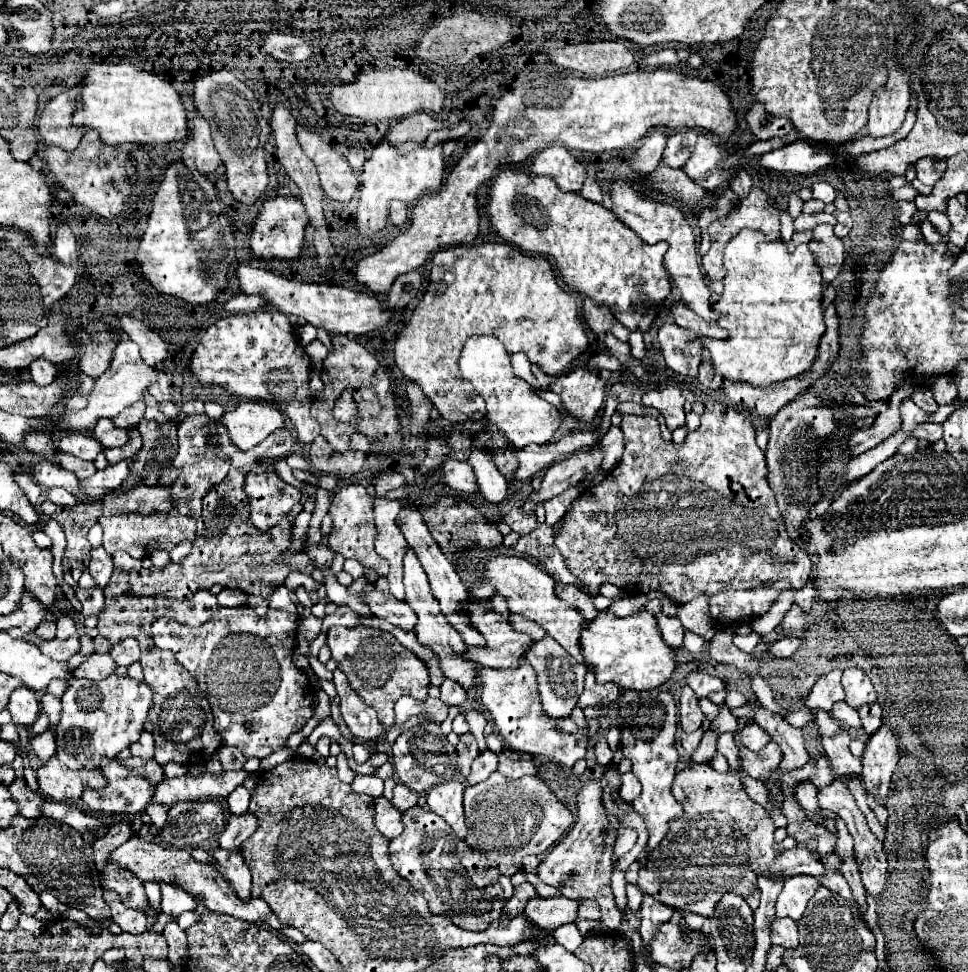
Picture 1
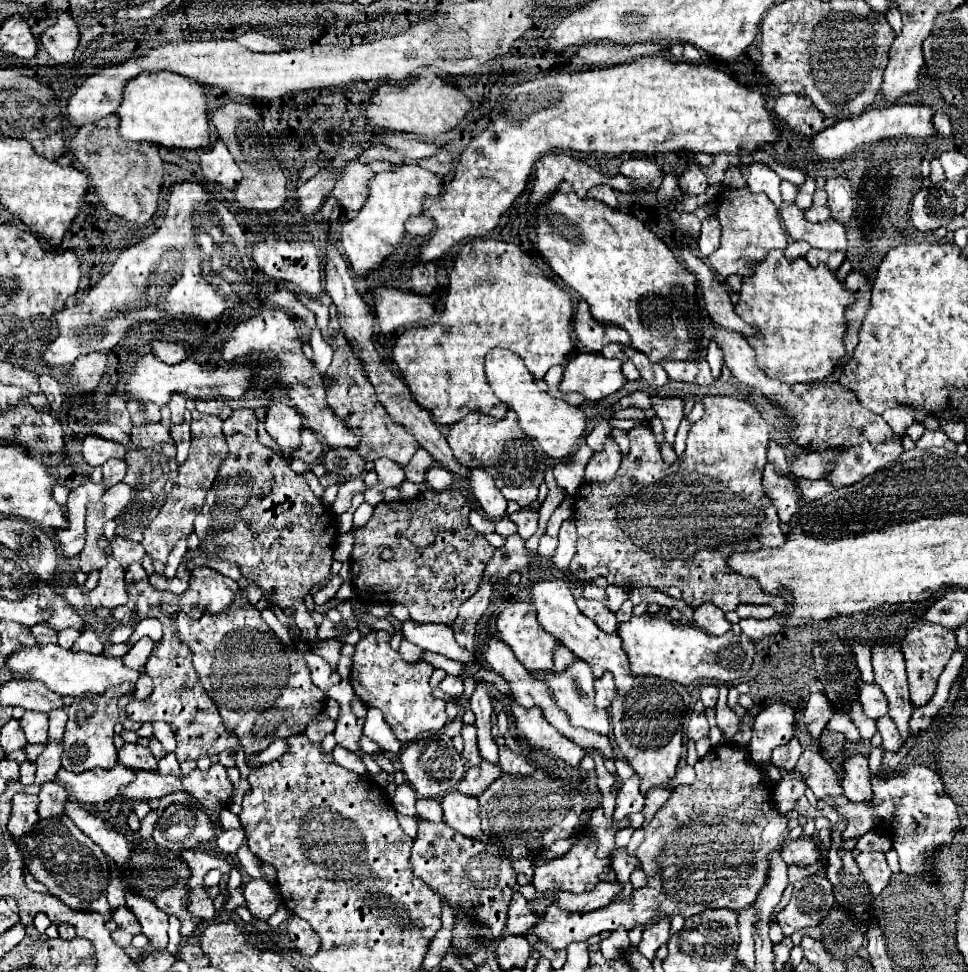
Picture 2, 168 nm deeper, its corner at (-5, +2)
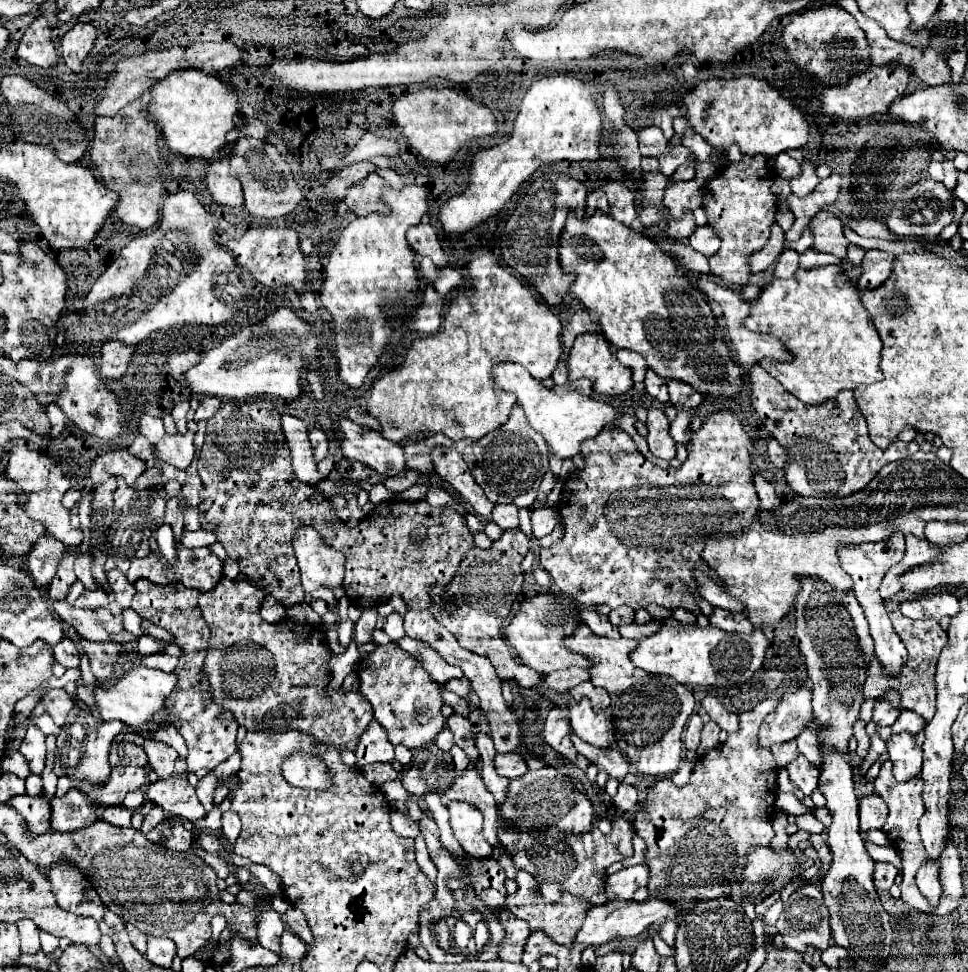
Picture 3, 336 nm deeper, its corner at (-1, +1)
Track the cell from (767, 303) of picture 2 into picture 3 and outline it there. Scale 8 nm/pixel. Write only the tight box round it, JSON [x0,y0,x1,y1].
[744,265,882,405]

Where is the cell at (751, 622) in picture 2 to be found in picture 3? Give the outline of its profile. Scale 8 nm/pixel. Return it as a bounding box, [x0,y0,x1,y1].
[710,607,752,633]

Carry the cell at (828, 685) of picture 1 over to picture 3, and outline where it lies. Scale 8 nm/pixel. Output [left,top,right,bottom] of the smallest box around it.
[796,729,820,769]

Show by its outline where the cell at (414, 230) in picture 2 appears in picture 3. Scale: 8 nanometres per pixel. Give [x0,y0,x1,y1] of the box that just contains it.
[406,223,448,265]

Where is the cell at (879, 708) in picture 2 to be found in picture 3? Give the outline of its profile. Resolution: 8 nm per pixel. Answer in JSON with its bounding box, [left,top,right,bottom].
[872,699,900,725]

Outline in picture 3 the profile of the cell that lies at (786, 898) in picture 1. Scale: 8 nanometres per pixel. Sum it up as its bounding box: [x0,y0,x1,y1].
[776,883,830,953]

